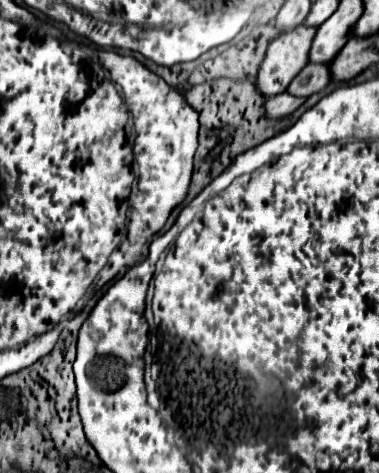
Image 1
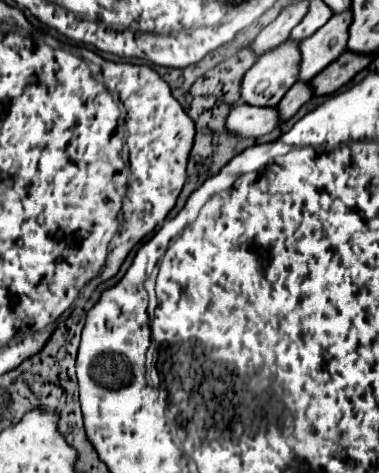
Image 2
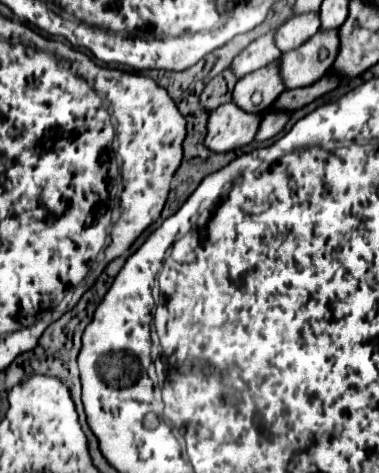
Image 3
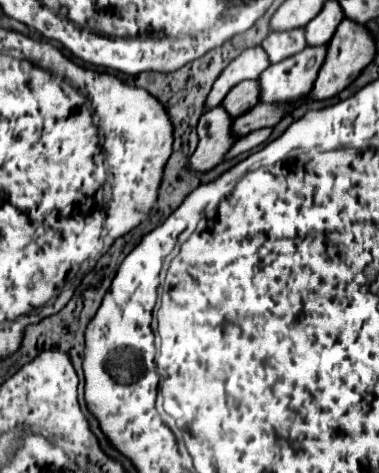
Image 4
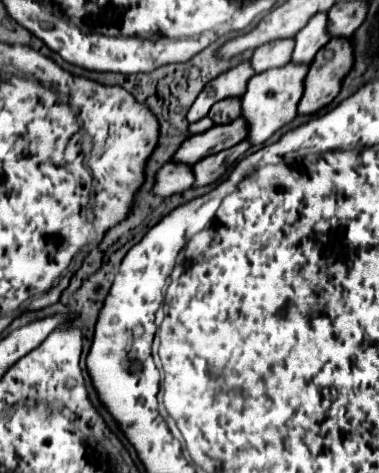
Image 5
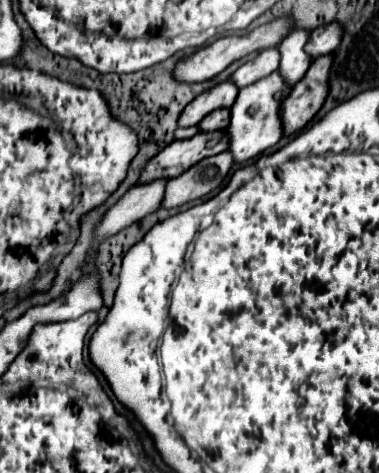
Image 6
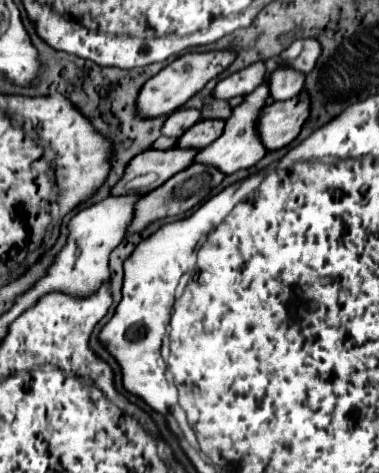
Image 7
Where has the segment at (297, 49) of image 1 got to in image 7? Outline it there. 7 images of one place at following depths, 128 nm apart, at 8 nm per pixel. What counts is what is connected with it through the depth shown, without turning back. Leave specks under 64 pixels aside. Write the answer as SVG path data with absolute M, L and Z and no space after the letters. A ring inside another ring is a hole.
M200 120L178 138L176 148L202 150L208 144L212 144L222 134L222 130L224 130L224 120Z

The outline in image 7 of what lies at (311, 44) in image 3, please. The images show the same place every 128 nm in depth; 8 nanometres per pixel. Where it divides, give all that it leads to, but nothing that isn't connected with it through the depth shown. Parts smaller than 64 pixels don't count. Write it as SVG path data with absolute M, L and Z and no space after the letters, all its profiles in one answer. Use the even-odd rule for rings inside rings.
M262 84L258 86L252 94L248 94L244 98L244 102L240 106L234 108L232 116L226 120L226 128L222 132L222 136L212 142L208 148L200 150L196 156L194 156L194 164L206 164L206 166L214 166L218 168L222 174L234 174L238 170L244 170L244 168L252 168L256 162L262 160L262 156L266 154L260 138L258 138L258 132L256 132L256 116L260 112L260 108L264 106L264 100L268 98L268 84Z

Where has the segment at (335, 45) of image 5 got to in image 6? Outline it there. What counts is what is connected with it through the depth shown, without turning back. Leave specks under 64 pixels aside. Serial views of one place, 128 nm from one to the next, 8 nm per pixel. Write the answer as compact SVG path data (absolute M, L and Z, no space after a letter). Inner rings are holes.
M320 56L314 60L306 76L290 90L290 94L280 104L280 122L284 136L292 136L302 130L312 116L320 110L328 96L328 72L332 56Z

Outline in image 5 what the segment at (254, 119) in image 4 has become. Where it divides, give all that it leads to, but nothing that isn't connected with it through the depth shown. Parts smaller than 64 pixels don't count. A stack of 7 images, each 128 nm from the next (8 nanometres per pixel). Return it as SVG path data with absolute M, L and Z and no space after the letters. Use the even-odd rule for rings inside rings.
M238 118L230 124L212 126L210 130L206 130L202 134L190 136L190 140L186 140L176 150L176 156L172 156L172 162L194 166L198 160L202 160L210 154L216 154L220 150L226 150L226 148L240 144L246 138L246 132L248 130L246 130L242 118Z

